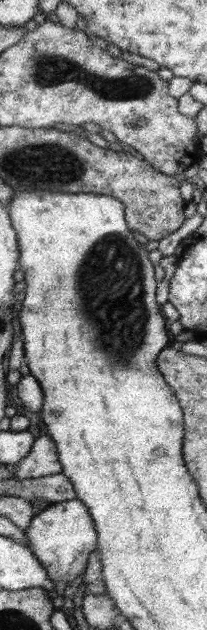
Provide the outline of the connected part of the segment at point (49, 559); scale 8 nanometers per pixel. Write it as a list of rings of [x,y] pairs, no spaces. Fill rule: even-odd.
[[[77,498],[53,503],[45,510],[36,512],[24,531],[28,547],[55,583],[73,582],[85,573],[89,554],[98,548],[98,532],[88,508]]]

